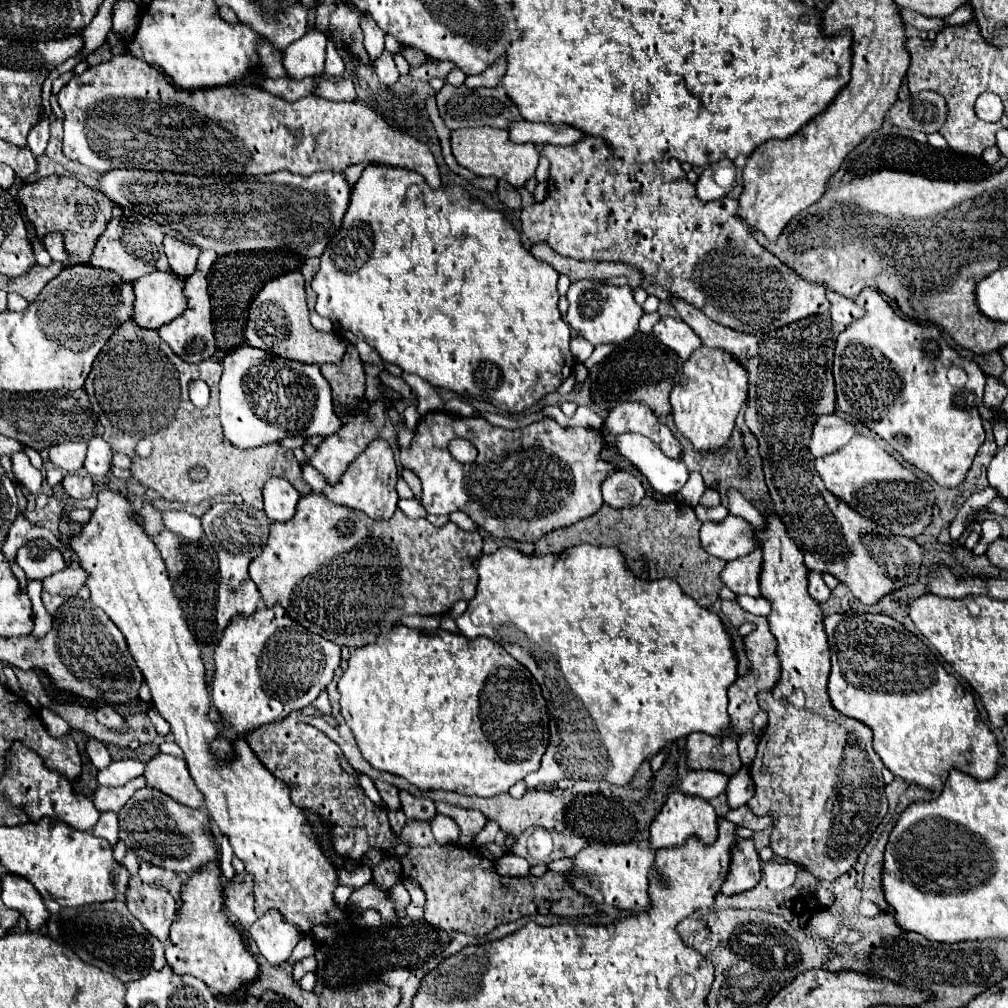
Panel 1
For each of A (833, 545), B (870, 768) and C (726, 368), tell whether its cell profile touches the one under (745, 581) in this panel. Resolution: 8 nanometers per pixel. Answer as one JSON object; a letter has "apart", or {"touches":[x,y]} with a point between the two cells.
{"A":"apart","B":{"touches":[761,570]},"C":"apart"}

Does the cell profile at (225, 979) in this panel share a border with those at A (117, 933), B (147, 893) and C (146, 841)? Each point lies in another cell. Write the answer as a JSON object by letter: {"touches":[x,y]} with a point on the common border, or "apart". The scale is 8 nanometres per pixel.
{"A":{"touches":[164,953]},"B":{"touches":[168,933]},"C":{"touches":[205,866]}}

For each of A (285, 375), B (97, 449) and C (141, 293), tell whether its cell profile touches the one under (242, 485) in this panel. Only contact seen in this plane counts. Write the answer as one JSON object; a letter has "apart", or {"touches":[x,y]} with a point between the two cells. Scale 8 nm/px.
{"A":{"touches":[221,422]},"B":{"touches":[108,444]},"C":{"touches":[143,326]}}

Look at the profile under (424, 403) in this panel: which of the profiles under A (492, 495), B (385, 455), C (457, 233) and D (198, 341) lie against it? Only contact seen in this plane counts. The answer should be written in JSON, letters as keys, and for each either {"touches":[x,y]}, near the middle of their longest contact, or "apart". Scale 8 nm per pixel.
{"A":{"touches":[433,410]},"B":"apart","C":{"touches":[422,378]},"D":"apart"}

